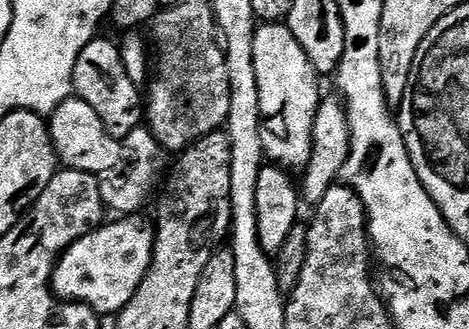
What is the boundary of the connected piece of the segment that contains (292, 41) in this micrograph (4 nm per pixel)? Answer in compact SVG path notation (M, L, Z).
M272 21L267 25L257 26L253 31L253 67L257 77L258 109L260 110L261 147L265 156L273 164L285 169L302 169L307 166L312 155L312 128L316 113L322 107L320 102L320 83L318 72L307 59L304 50L296 44L296 38L279 22Z

